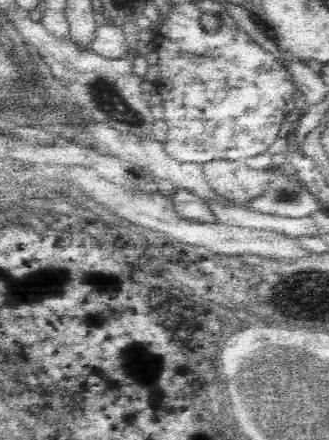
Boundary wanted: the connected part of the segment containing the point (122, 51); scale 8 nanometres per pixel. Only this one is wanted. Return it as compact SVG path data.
M101 20L91 50L106 59L127 57L128 44L124 32L115 22L107 23Z

